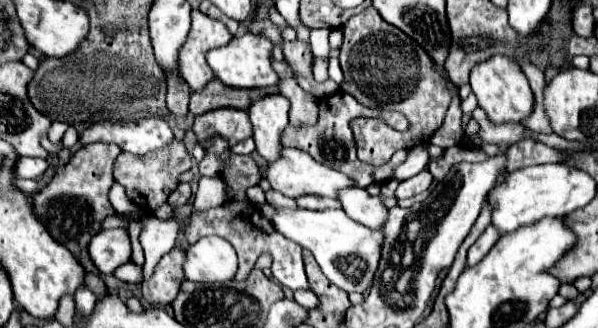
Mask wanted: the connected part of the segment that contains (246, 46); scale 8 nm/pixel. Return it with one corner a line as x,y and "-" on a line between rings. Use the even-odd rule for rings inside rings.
245,32
243,36
235,36
227,46
211,50
207,54
207,64
215,72
215,78
219,78
221,82
233,88
275,86
279,82
279,76
271,66
271,50
273,50
273,44
269,38

